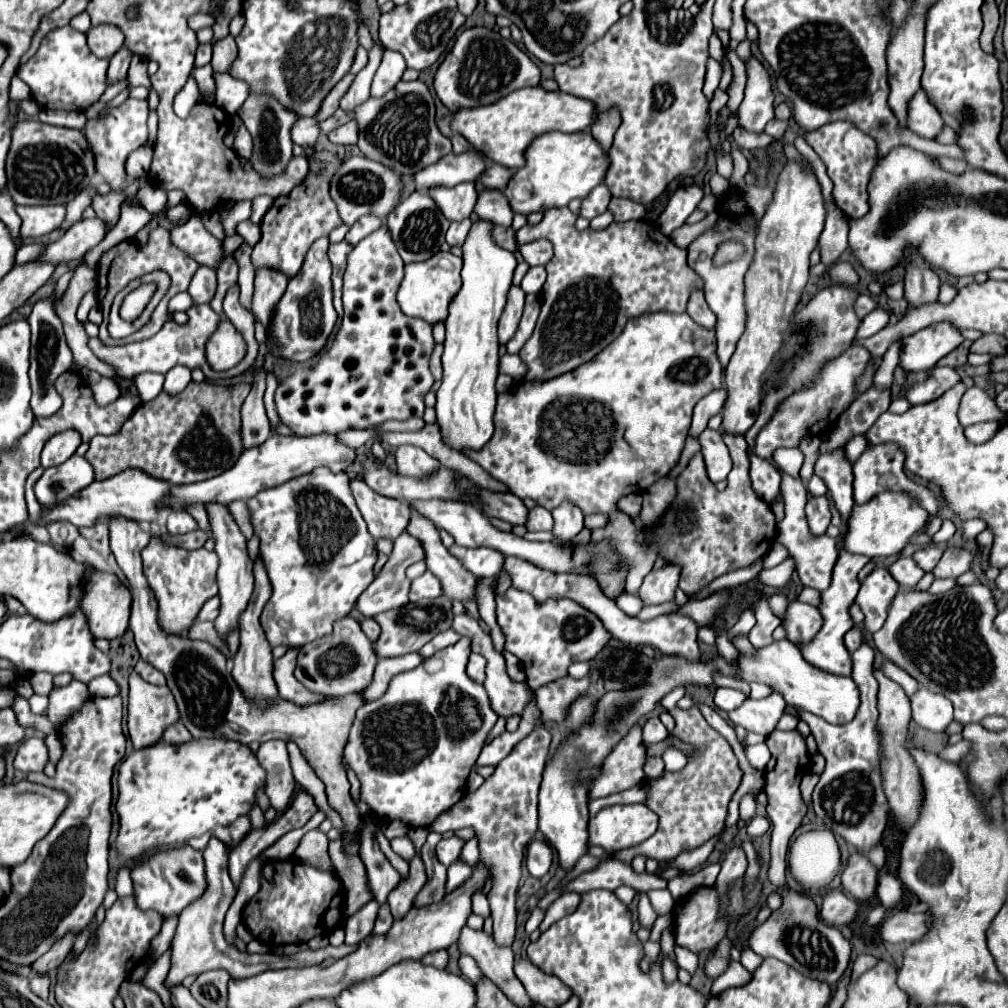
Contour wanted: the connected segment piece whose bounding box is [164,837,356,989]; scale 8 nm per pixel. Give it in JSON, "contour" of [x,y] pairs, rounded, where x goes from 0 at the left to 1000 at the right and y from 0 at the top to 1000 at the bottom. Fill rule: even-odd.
{"contour":[[[214,830],[208,832],[204,844],[202,844],[202,854],[204,854],[204,872],[206,872],[206,882],[202,886],[202,890],[198,890],[198,894],[192,894],[187,902],[183,902],[183,906],[177,912],[177,920],[175,920],[175,928],[171,932],[171,949],[169,949],[169,963],[167,969],[163,973],[163,977],[167,981],[175,979],[181,975],[183,969],[190,967],[190,965],[202,965],[208,961],[224,961],[230,969],[250,969],[256,965],[262,965],[266,961],[284,961],[284,959],[308,959],[308,957],[317,957],[321,951],[331,949],[343,949],[345,945],[349,945],[349,941],[353,939],[345,939],[345,938],[337,938],[337,939],[321,939],[315,943],[298,943],[292,947],[248,947],[248,945],[240,945],[234,939],[228,939],[222,934],[220,928],[220,916],[222,916],[222,908],[234,888],[234,882],[226,870],[226,842],[222,840],[222,836],[218,836]]]}

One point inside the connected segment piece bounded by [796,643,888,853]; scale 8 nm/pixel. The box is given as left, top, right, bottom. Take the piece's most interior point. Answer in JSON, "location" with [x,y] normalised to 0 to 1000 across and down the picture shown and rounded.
{"location":[842,793]}

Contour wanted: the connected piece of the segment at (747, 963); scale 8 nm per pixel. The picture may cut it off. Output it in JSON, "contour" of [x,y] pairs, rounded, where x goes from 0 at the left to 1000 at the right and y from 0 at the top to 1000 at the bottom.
{"contour":[[[742,939],[736,943],[736,951],[734,951],[734,955],[736,955],[736,959],[740,961],[740,963],[748,963],[754,955],[756,955],[756,949],[750,949],[750,945],[746,945],[746,943],[742,943]]]}

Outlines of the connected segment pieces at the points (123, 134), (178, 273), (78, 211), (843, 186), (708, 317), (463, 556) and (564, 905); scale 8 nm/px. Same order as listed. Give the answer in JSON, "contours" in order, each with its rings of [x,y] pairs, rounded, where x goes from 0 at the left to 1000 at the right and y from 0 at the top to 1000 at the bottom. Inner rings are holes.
{"contours":[[[[129,96],[127,100],[123,100],[119,106],[111,108],[109,114],[105,118],[89,118],[83,126],[83,134],[93,150],[93,158],[95,158],[95,170],[105,178],[105,182],[111,188],[121,188],[125,186],[125,172],[123,172],[123,162],[125,156],[141,146],[147,140],[147,102]]],[[[155,227],[155,229],[151,229],[151,231],[149,231],[149,239],[147,239],[147,243],[143,243],[143,245],[137,243],[135,239],[121,239],[121,241],[117,241],[115,245],[111,245],[107,251],[103,251],[103,255],[99,257],[99,263],[97,263],[97,289],[95,289],[95,293],[97,293],[99,307],[101,307],[101,311],[103,311],[103,318],[101,318],[101,322],[99,322],[99,338],[101,338],[103,342],[107,342],[107,344],[113,344],[113,342],[127,342],[127,340],[141,338],[141,336],[147,336],[147,334],[155,332],[155,330],[161,326],[161,322],[167,318],[167,299],[169,299],[175,291],[187,287],[188,277],[190,277],[190,273],[194,271],[194,267],[196,267],[196,261],[194,261],[190,255],[183,253],[179,247],[175,247],[175,245],[169,243],[169,239],[167,239],[167,229],[165,229],[165,227]],[[155,267],[161,267],[161,269],[165,269],[165,271],[169,273],[171,281],[169,281],[167,291],[163,293],[162,297],[152,309],[147,320],[143,322],[137,330],[133,330],[133,332],[129,332],[129,334],[123,334],[123,336],[119,336],[119,338],[111,336],[111,334],[107,332],[107,311],[109,311],[109,303],[111,303],[111,299],[113,299],[113,293],[115,293],[117,289],[121,289],[129,279],[133,279],[133,277],[137,277],[137,275],[141,275],[141,273],[145,273],[145,271],[149,271],[149,269],[155,269]]],[[[87,186],[85,189],[81,189],[81,191],[77,191],[67,203],[65,203],[65,217],[63,217],[63,223],[62,223],[62,227],[69,227],[71,225],[71,221],[75,221],[75,219],[79,219],[81,217],[81,211],[83,211],[83,207],[91,201],[91,195],[95,193],[95,188],[93,186]]],[[[825,120],[821,124],[815,124],[808,130],[798,130],[794,132],[800,142],[813,154],[821,168],[821,176],[827,182],[827,201],[831,207],[837,209],[839,215],[843,217],[853,217],[857,211],[861,211],[863,201],[861,201],[861,182],[865,178],[865,170],[871,164],[871,154],[869,154],[869,140],[853,130],[849,124],[843,120]]],[[[688,287],[688,289],[687,289],[681,311],[683,311],[692,322],[702,324],[702,326],[708,324],[710,313],[704,311],[704,307],[702,307],[702,303],[700,303],[700,299],[698,299],[698,289],[696,289],[696,287]]],[[[448,541],[446,543],[446,549],[450,553],[454,553],[458,557],[458,561],[470,568],[472,572],[478,572],[478,574],[488,574],[492,572],[498,563],[500,563],[500,549],[492,547],[492,545],[486,545],[486,543],[474,543],[474,545],[464,545],[464,543],[454,543],[454,541]]],[[[563,886],[563,888],[554,890],[554,892],[544,900],[542,910],[540,910],[538,918],[536,918],[536,924],[542,924],[542,922],[544,922],[546,918],[550,918],[554,912],[558,912],[558,910],[562,910],[562,908],[569,906],[569,902],[571,902],[571,900],[573,900],[573,888]]]]}

